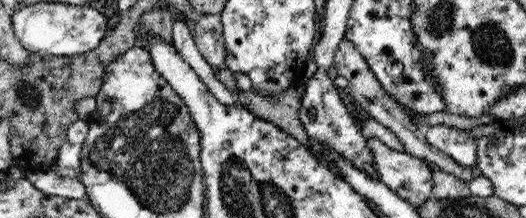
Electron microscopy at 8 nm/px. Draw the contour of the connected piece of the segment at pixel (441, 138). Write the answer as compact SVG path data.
M446 125L425 128L427 141L462 167L477 168L476 139L467 130Z

